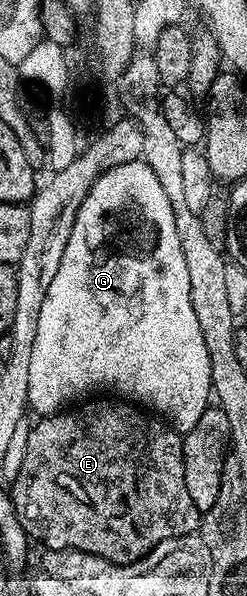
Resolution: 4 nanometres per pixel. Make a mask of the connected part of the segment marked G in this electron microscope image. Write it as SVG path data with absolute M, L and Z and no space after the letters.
M143 160L109 166L108 170L96 178L85 199L78 208L73 230L69 234L58 272L46 290L41 312L34 323L36 331L30 334L32 351L30 352L30 380L28 381L27 405L37 410L37 415L47 416L57 413L69 405L71 398L79 394L88 394L91 390L109 390L109 395L120 400L139 404L149 411L162 416L173 430L181 435L188 434L194 424L198 424L204 409L210 405L212 393L212 377L210 376L210 356L206 352L206 340L202 340L202 328L198 328L198 316L194 316L194 304L190 304L190 275L186 269L186 256L182 256L182 244L178 244L178 228L174 228L174 212L170 208L170 200L166 200L166 192L162 192L162 184L158 184L158 176L150 172Z

